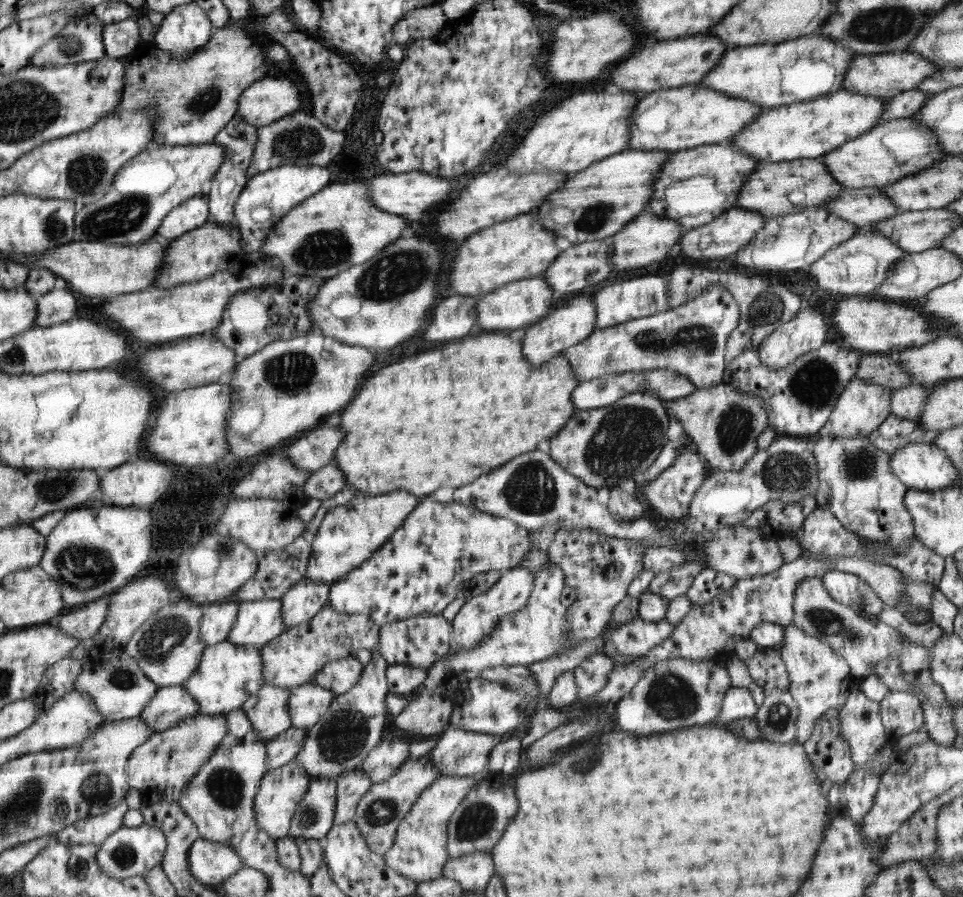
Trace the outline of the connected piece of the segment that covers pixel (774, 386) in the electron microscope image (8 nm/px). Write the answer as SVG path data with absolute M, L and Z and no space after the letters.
M834 342L826 343L818 350L812 350L804 356L800 356L798 360L794 360L792 364L788 364L786 368L776 370L776 368L766 368L758 358L758 351L746 351L734 358L731 362L726 363L726 371L724 383L730 383L732 386L742 390L744 394L754 394L760 396L764 400L764 410L768 414L770 427L779 434L788 435L811 435L817 434L819 430L828 422L832 415L832 410L844 391L844 387L851 382L856 375L858 363L863 354L842 346L837 347Z

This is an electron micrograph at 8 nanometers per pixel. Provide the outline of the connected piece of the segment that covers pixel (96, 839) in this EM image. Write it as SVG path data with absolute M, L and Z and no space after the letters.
M125 802L105 814L87 817L74 822L56 834L54 843L78 846L78 844L101 845L104 840L124 827L123 818L128 811Z

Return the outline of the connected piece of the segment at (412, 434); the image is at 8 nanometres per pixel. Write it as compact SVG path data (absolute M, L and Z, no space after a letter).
M507 332L462 338L440 350L428 350L390 364L374 378L370 376L362 382L358 396L334 420L347 434L334 462L344 472L348 488L355 492L379 495L403 488L419 499L442 486L457 489L470 484L496 466L550 440L574 415L570 395L579 385L568 363L544 363L540 367L528 364L522 356L522 341L512 340Z

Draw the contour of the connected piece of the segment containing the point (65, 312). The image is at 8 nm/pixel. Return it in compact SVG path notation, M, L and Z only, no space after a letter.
M68 288L52 289L37 297L40 316L37 317L37 327L50 327L72 319L78 312L74 310L77 294Z

